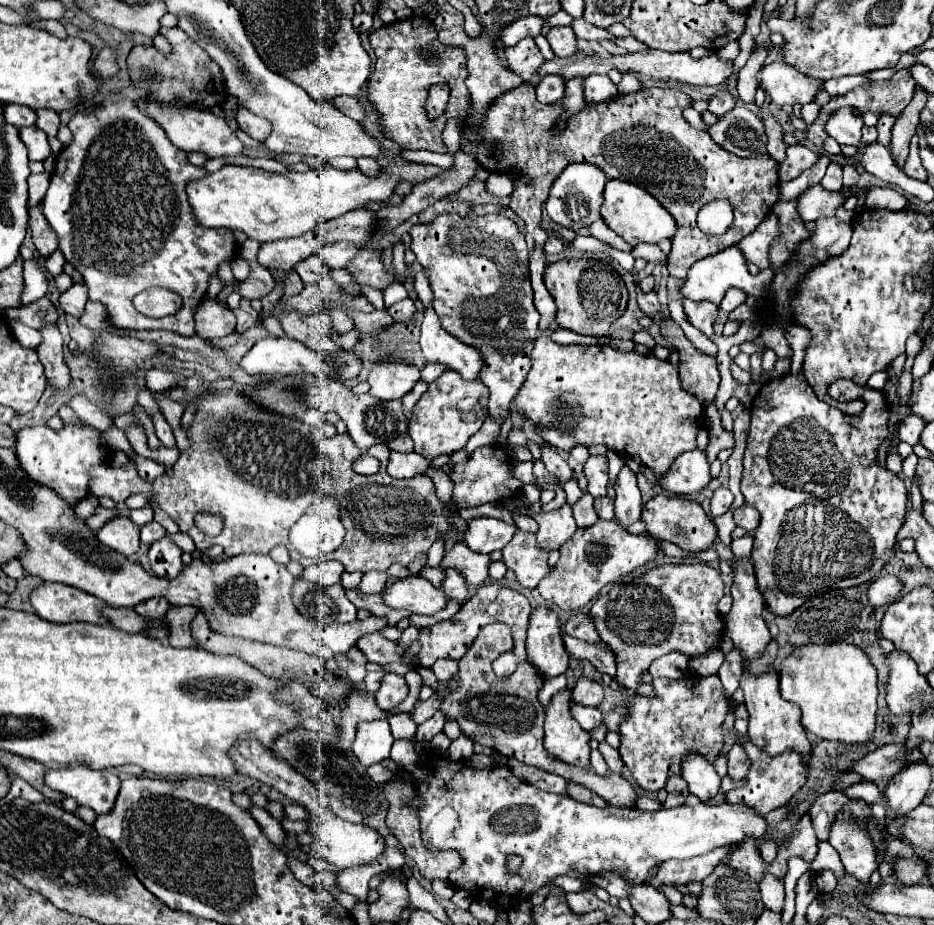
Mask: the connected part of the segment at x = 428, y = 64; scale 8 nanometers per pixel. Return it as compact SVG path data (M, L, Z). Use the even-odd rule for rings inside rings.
M407 18L383 26L369 34L369 42L375 52L375 64L367 80L367 100L379 112L383 136L405 150L431 150L445 154L447 146L441 140L443 126L449 118L469 116L469 92L463 84L468 76L466 58L453 56L453 52L463 50L441 46L441 42L437 42L437 30L429 18ZM433 84L447 84L451 90L447 112L437 120L429 120L423 108L427 88Z

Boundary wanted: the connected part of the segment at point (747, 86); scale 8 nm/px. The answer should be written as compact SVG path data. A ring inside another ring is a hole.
M755 46L753 56L741 68L739 82L737 82L737 92L739 92L739 98L743 102L755 102L755 90L757 90L757 78L755 76L761 70L767 56L769 56L769 52L767 52L765 46Z

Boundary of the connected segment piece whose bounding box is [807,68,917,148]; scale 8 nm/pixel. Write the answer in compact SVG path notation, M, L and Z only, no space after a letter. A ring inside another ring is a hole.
M905 68L905 70L897 70L897 72L895 72L895 76L893 76L893 78L889 78L889 80L885 80L885 82L867 82L867 84L857 86L855 90L847 92L845 96L835 96L835 98L831 98L831 102L829 102L829 104L825 104L825 106L821 108L819 118L817 118L817 120L809 126L809 130L807 130L807 138L809 138L809 140L817 146L817 148L821 148L823 140L827 138L827 136L825 136L825 132L823 132L823 126L825 126L825 122L827 122L829 114L831 114L833 110L841 108L841 106L855 108L859 114L863 114L863 112L873 112L873 114L877 114L877 116L881 116L881 114L889 114L889 116L895 116L895 118L897 118L897 116L905 110L905 106L911 102L911 82L913 82L913 92L915 92L917 82L913 80L911 72Z

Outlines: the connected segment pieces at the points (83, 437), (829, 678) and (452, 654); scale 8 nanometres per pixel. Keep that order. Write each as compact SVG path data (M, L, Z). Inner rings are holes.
M65 424L61 432L49 430L49 426L33 426L25 428L17 434L15 454L21 462L21 468L43 486L49 486L65 498L65 502L81 502L89 494L89 466L103 464L107 458L107 444L101 440L95 428L87 426L77 428L73 424Z
M837 642L837 644L805 644L805 646L799 646L795 648L793 654L789 654L783 662L781 662L781 670L779 670L779 688L781 688L781 696L787 700L787 702L793 702L793 704L799 704L801 708L801 724L807 732L815 734L817 738L821 740L837 740L837 742L847 742L847 744L859 744L859 742L867 742L869 736L873 734L875 730L875 714L877 714L877 670L875 666L871 664L871 658L855 644L847 644L847 642Z
M485 584L485 586L479 586L477 592L461 606L461 610L451 618L451 620L445 620L445 622L439 622L431 628L423 628L421 634L419 634L419 644L421 644L421 650L419 650L419 662L421 666L425 668L431 668L435 660L439 658L451 658L451 660L459 660L467 648L473 644L473 640L477 638L479 630L487 624L493 624L493 622L503 622L511 628L511 634L513 634L513 640L515 640L515 648L519 646L521 652L525 654L525 634L527 634L527 622L529 622L529 614L531 614L531 604L529 600L507 588L507 586L501 586L501 584Z

